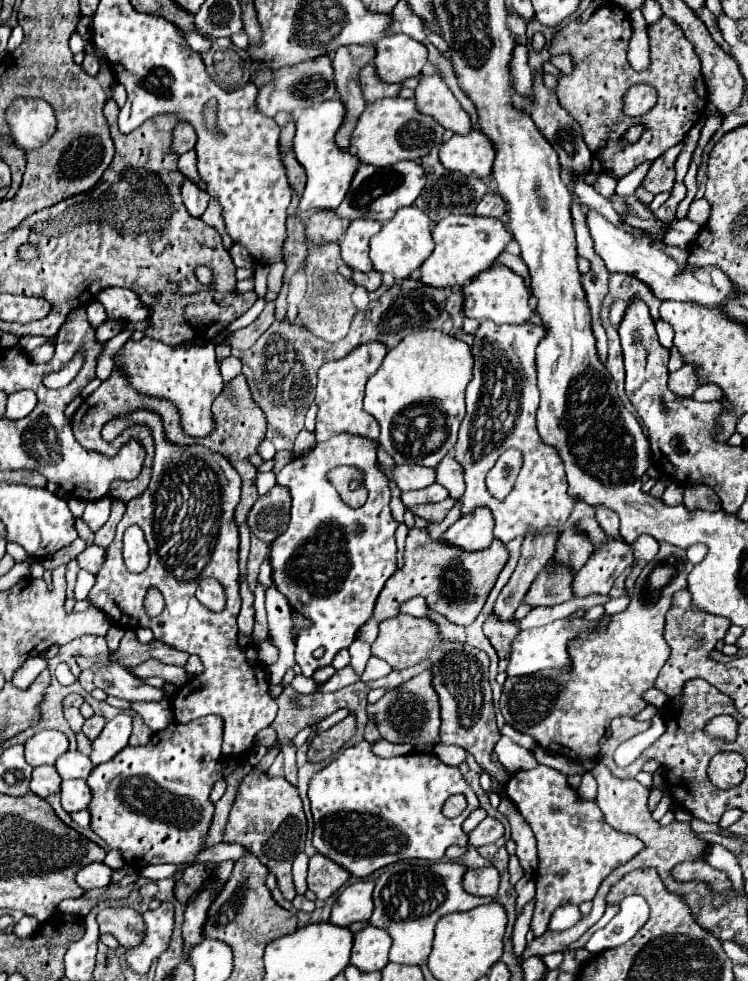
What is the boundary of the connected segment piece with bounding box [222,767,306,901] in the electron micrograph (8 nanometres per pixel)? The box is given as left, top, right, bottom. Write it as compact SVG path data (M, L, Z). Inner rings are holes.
M252 767L252 771L238 785L222 841L238 843L252 851L252 855L256 855L260 863L264 863L268 871L276 875L278 889L282 891L284 899L294 899L296 891L292 885L292 861L300 851L304 851L306 841L306 815L294 785L290 785L284 777L268 777Z

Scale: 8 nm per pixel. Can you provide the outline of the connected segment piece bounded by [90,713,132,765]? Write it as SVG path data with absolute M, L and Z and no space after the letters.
M120 713L112 721L106 723L102 733L92 743L90 759L94 765L110 761L118 751L122 751L128 745L128 737L132 731L132 717Z

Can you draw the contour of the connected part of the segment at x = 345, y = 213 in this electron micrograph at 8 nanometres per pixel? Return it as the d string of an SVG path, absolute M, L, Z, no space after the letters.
M400 161L392 167L360 165L356 169L356 175L352 177L348 195L344 197L340 207L336 207L336 215L340 215L342 219L350 219L350 221L358 217L368 217L368 219L386 223L388 219L394 217L394 213L400 207L414 203L414 199L424 189L424 183L426 183L424 169L416 161Z

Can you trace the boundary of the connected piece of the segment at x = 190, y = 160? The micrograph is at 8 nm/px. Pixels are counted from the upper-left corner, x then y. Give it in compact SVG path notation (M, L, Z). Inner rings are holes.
M194 149L188 151L188 153L184 153L184 155L180 155L178 167L180 167L180 171L182 171L186 177L194 179L194 183L196 183L200 189L206 189L206 183L200 179L198 169L196 169L196 151L194 151Z

